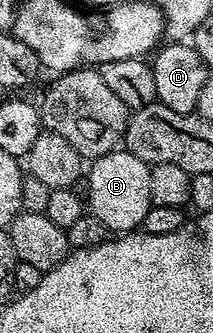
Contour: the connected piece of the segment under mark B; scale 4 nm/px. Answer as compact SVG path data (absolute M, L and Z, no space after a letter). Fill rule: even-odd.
M115 150L103 156L93 157L84 176L84 200L88 212L103 223L110 234L129 234L141 229L144 214L148 214L150 203L151 165L140 162L130 152Z

